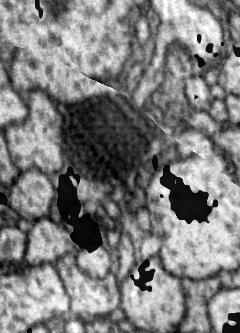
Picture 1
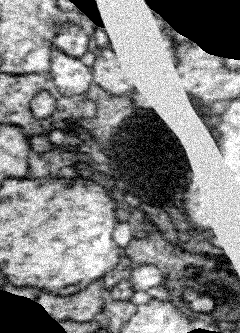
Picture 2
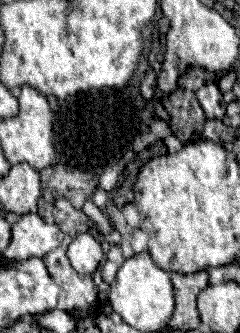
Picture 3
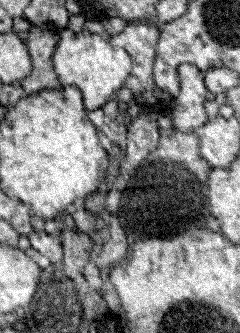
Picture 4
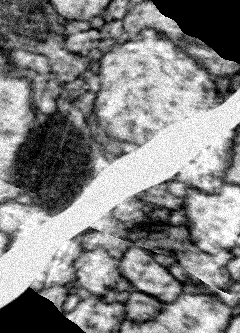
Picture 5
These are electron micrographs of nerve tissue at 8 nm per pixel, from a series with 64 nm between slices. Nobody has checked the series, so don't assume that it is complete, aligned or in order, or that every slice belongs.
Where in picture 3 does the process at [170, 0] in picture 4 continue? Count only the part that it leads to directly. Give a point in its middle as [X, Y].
[19, 331]

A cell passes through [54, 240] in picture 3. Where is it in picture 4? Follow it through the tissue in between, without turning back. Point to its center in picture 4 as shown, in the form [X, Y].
[187, 114]

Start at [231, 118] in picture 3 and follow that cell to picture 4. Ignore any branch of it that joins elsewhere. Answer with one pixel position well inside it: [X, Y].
[20, 221]

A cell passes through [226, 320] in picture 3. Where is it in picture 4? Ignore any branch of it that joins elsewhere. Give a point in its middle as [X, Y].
[7, 60]

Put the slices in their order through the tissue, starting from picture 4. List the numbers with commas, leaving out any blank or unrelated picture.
4, 5, 2, 1, 3

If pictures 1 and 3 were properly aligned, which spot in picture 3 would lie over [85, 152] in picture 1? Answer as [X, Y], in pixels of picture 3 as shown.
[72, 144]

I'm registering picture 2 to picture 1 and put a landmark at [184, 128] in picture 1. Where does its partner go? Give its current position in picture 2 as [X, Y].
[118, 255]

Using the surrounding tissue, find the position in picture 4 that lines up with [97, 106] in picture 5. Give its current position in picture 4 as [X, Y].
[91, 186]

